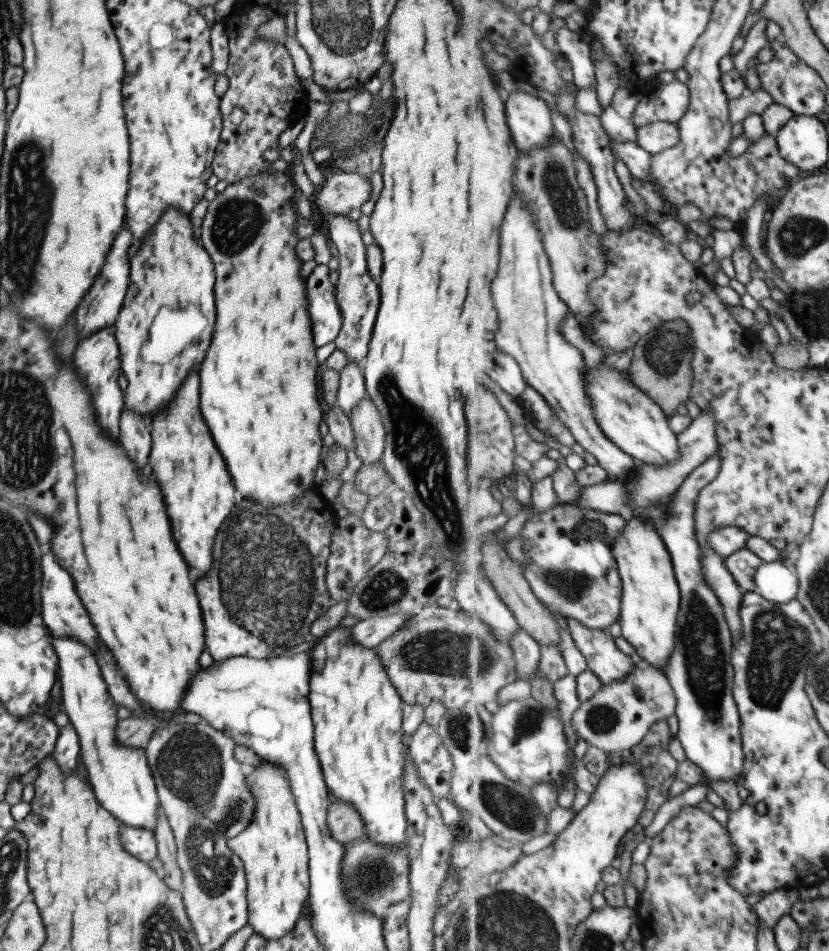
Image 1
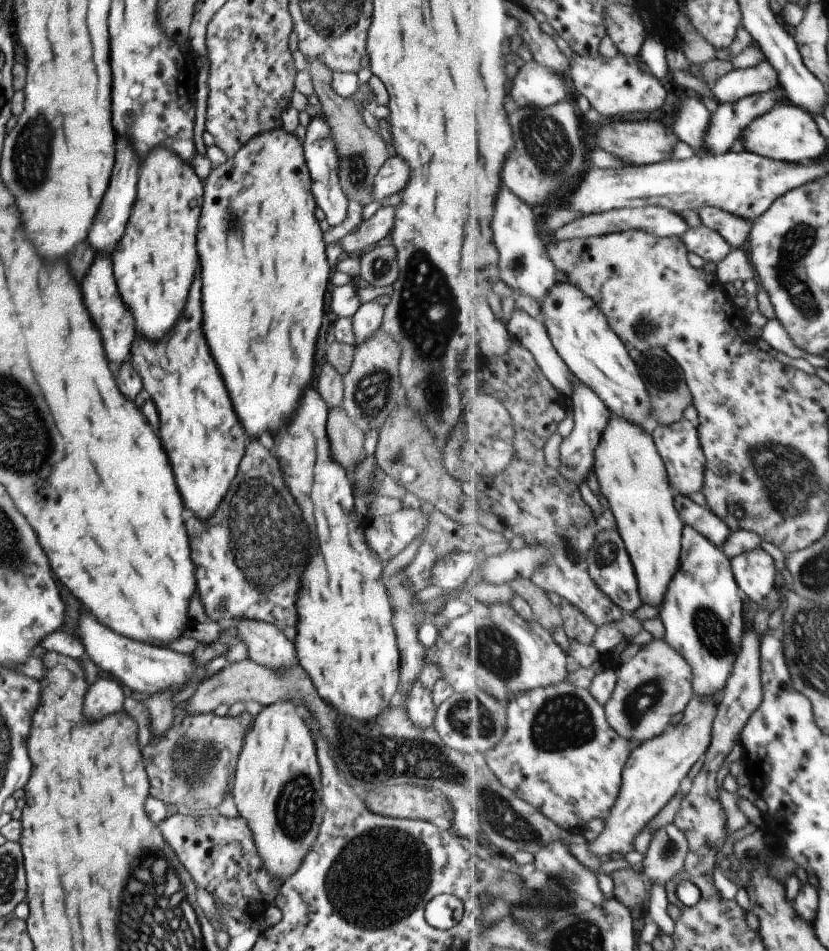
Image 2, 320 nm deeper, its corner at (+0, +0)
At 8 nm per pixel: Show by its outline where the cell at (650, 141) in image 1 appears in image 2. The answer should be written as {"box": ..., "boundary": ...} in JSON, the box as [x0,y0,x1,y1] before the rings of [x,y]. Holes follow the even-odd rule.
{"box":[705,87,787,154],"boundary":[[[782,87],[776,90],[747,96],[741,101],[731,103],[720,103],[718,110],[712,114],[712,122],[708,129],[705,145],[711,154],[729,153],[737,138],[742,137],[751,122],[768,114],[782,101],[787,102],[787,92]]]}

